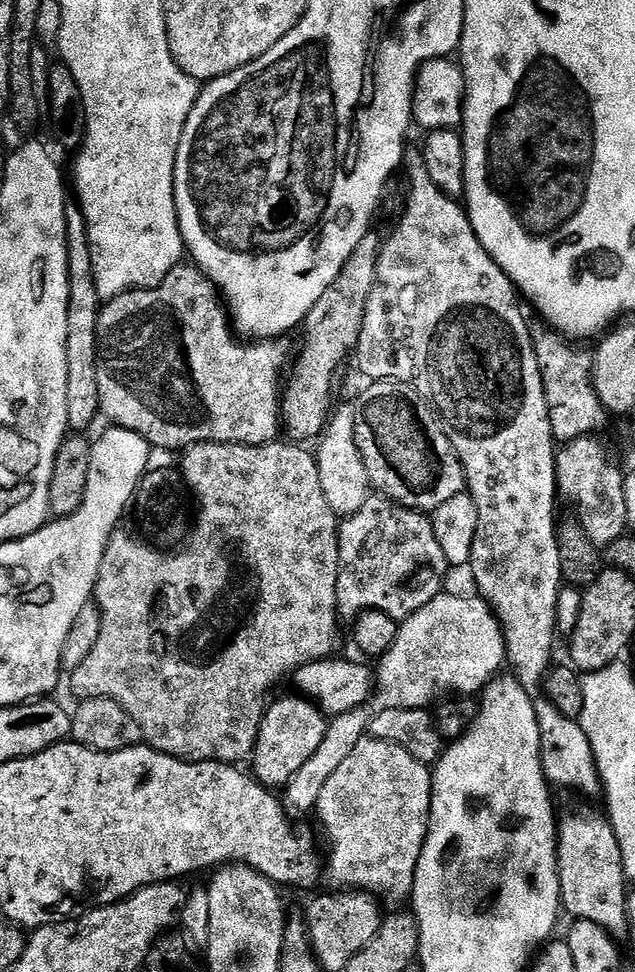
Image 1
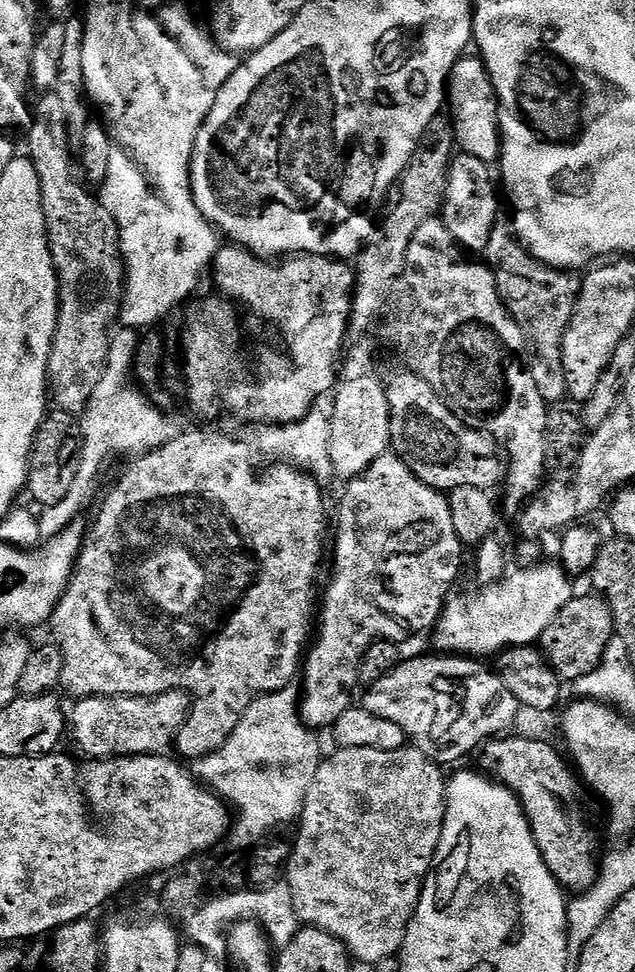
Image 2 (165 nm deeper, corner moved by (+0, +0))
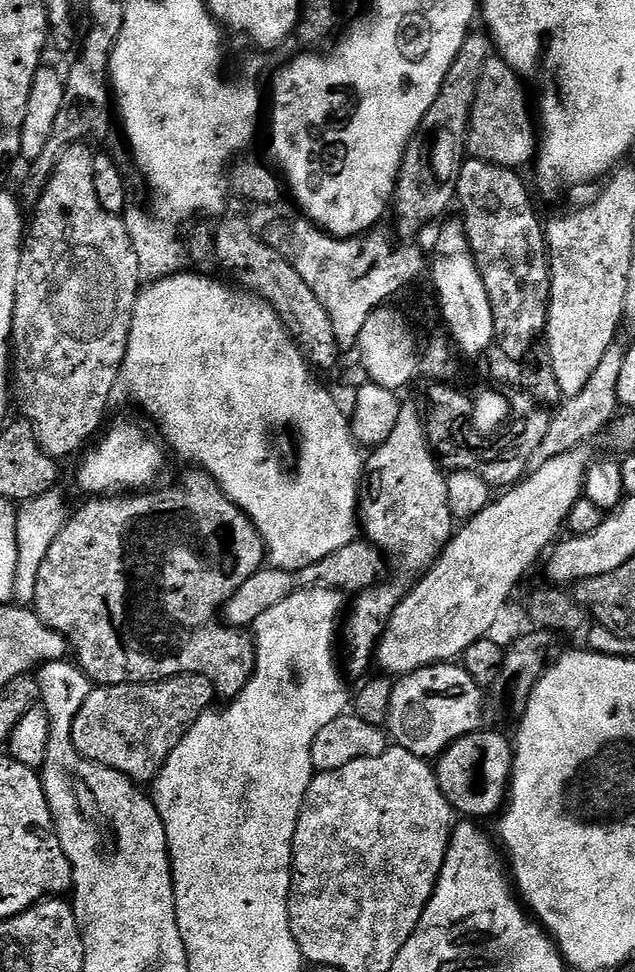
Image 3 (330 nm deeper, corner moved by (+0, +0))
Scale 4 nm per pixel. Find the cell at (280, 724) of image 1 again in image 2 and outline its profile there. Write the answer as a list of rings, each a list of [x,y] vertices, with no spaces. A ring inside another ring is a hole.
[[[385,454],[380,456],[374,463],[369,466],[368,469],[360,476],[356,476],[352,479],[349,479],[347,483],[343,486],[344,493],[340,496],[340,505],[336,508],[336,522],[334,518],[334,530],[336,526],[336,545],[331,545],[330,548],[330,556],[332,552],[332,577],[328,580],[328,589],[324,592],[324,605],[319,605],[318,608],[318,623],[314,628],[314,639],[311,641],[310,647],[307,649],[306,655],[302,660],[302,680],[304,676],[304,688],[302,687],[302,695],[300,698],[300,718],[304,721],[305,724],[308,725],[309,728],[313,730],[321,730],[320,728],[328,728],[331,729],[338,722],[338,718],[342,718],[342,714],[346,714],[346,710],[350,707],[353,707],[354,700],[352,700],[352,695],[355,694],[356,688],[358,689],[358,685],[360,684],[359,680],[359,664],[362,662],[363,655],[369,650],[370,646],[376,641],[388,641],[390,643],[394,643],[397,645],[403,645],[403,640],[408,640],[411,636],[416,636],[419,632],[427,633],[429,630],[436,627],[436,620],[440,617],[440,612],[443,610],[444,605],[448,603],[450,597],[453,595],[454,589],[452,587],[456,584],[456,579],[460,576],[460,563],[464,560],[464,552],[466,552],[465,545],[460,543],[460,539],[458,538],[458,534],[454,530],[454,524],[452,519],[450,518],[450,506],[448,505],[448,498],[445,493],[440,492],[436,488],[431,488],[430,486],[426,486],[419,479],[417,479],[416,475],[410,471],[410,469],[405,466],[401,460],[395,454]]]

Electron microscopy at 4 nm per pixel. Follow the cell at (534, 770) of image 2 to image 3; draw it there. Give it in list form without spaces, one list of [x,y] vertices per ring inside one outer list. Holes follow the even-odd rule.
[[[467,732],[440,753],[434,764],[436,782],[453,813],[464,818],[499,813],[506,800],[512,774],[510,740],[500,732]]]

